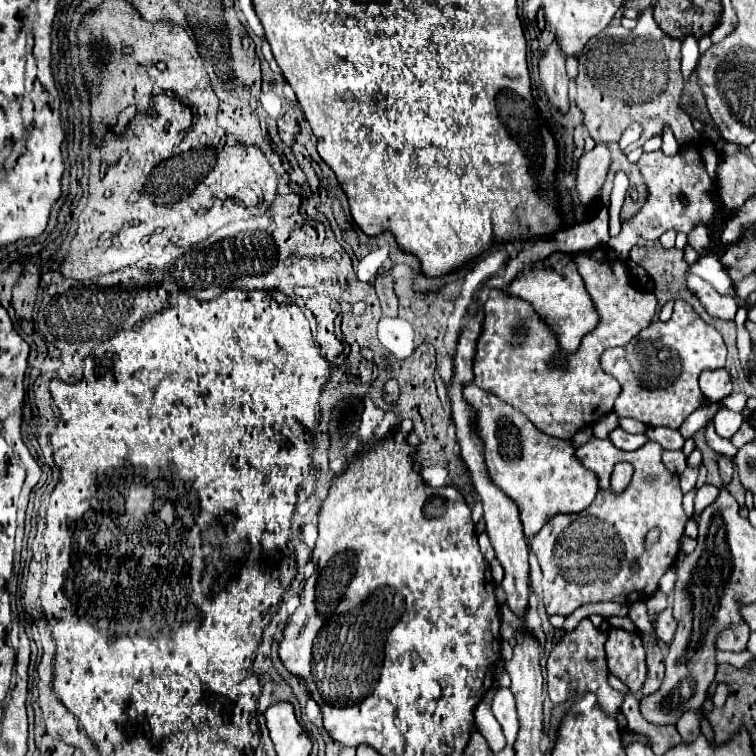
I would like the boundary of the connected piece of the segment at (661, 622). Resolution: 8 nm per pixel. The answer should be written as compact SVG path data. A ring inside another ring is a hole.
M665 609L663 613L657 615L655 631L657 631L657 635L659 635L661 641L671 643L671 641L673 641L673 635L675 635L675 629L677 629L677 621L675 621L671 609Z

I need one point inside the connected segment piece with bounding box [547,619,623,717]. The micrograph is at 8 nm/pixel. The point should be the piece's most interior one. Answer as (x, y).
(576, 661)

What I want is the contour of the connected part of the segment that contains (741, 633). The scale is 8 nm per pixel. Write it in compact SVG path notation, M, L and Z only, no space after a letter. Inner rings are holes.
M733 625L729 629L725 629L719 639L717 639L717 647L721 651L733 651L733 653L741 653L747 649L747 641L749 641L749 627L747 625Z

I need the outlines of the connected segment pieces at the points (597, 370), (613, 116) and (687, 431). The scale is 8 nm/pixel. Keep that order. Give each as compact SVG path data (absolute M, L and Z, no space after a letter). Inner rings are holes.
M609 247L581 253L575 261L601 317L595 331L583 337L577 353L571 357L559 357L557 365L557 339L531 305L511 297L507 291L491 289L489 299L483 305L485 321L473 359L473 383L479 389L497 395L513 409L519 409L537 429L559 439L573 437L579 429L595 425L603 415L613 411L621 385L617 379L601 371L599 357L609 347L627 345L631 337L651 323L657 307L653 293L637 291L631 285L627 265Z
M651 7L641 13L635 29L607 27L599 37L593 37L579 55L577 105L583 111L589 135L597 143L617 143L631 123L641 123L645 127L639 140L623 151L625 155L642 147L653 135L663 135L665 125L671 127L681 147L699 141L699 133L681 107L681 91L681 41L671 39L659 29L653 21Z
M709 403L707 407L701 407L701 409L697 409L695 413L691 413L691 415L683 421L683 425L679 427L679 431L683 433L683 437L685 437L685 439L693 437L701 427L705 427L705 425L713 419L713 415L715 415L721 407L723 407L721 403Z

